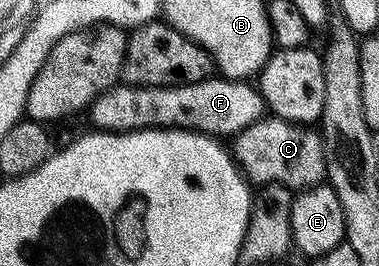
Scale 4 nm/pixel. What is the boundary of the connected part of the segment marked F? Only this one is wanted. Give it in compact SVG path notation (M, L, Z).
M222 75L197 80L191 84L127 85L118 83L94 99L88 116L93 116L92 128L107 133L130 133L136 129L192 129L209 136L236 136L266 114L267 106L260 90L246 80L226 79Z

